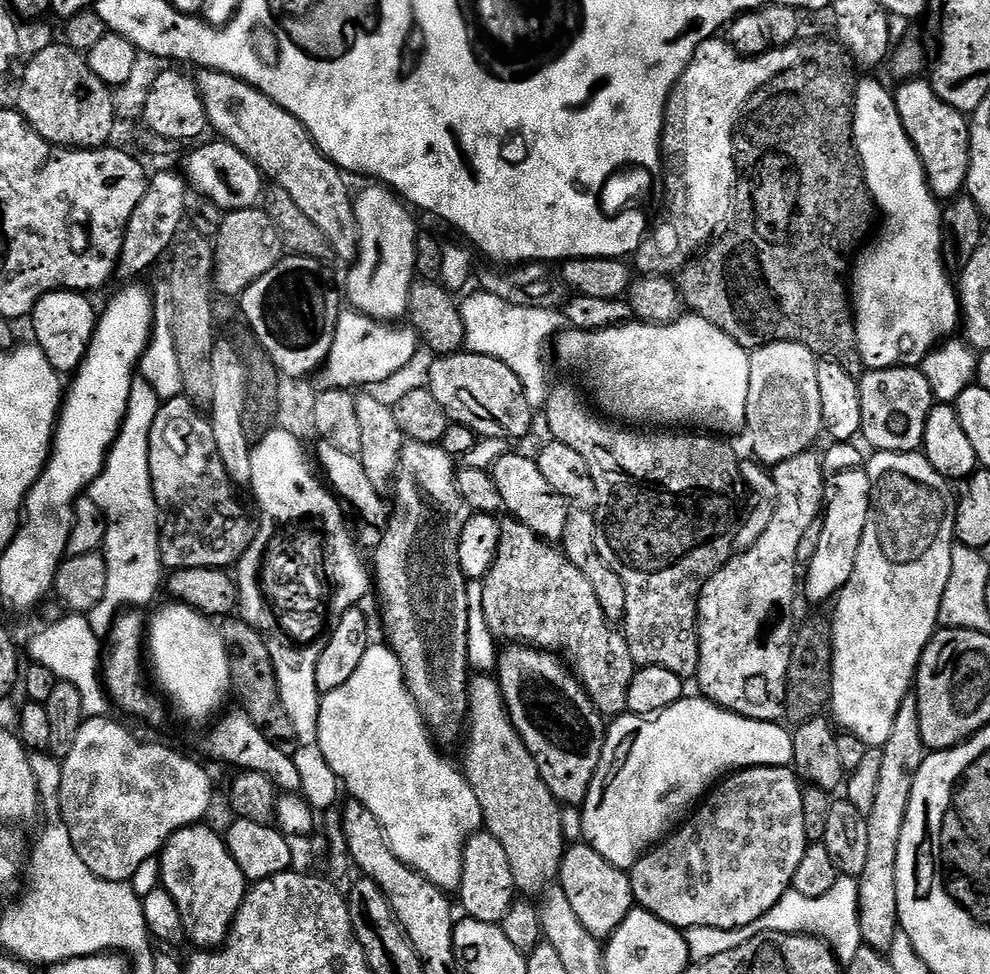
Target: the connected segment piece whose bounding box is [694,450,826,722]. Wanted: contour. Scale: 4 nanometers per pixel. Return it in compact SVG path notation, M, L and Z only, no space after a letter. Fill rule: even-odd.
M809 450L782 464L775 465L772 481L776 487L774 510L762 536L750 550L733 555L702 586L698 609L700 661L694 677L700 683L699 695L712 704L744 716L748 720L785 719L784 699L788 685L788 667L792 653L792 603L798 596L798 542L802 534L814 527L824 507L824 462L821 453Z

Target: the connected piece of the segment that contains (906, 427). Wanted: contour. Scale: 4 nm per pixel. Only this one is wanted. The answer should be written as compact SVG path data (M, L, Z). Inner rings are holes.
M916 366L899 368L874 368L865 371L858 380L862 398L862 426L860 436L869 444L869 449L878 452L914 452L924 443L926 418L934 407L930 382L926 382L923 371Z

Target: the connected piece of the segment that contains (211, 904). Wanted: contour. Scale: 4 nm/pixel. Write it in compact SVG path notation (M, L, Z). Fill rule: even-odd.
M203 823L178 830L158 853L160 882L174 898L185 929L192 932L195 947L215 950L225 943L238 910L244 904L246 881L230 854L225 837Z

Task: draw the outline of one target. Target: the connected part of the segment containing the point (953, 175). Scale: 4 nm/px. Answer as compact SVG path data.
M927 79L905 80L895 89L896 109L902 120L902 126L916 148L918 158L924 167L924 176L928 180L928 188L940 202L951 202L965 191L970 166L970 124L965 113L951 108L932 88Z

